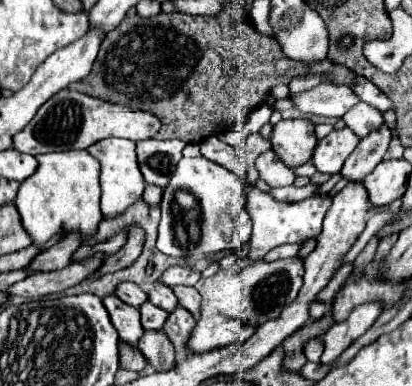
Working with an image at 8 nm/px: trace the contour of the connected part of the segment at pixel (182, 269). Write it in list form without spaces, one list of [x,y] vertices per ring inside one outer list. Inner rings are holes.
[[[174,265],[160,277],[160,281],[170,287],[176,287],[176,285],[196,285],[200,277],[202,277],[200,271],[194,271],[188,265]]]

